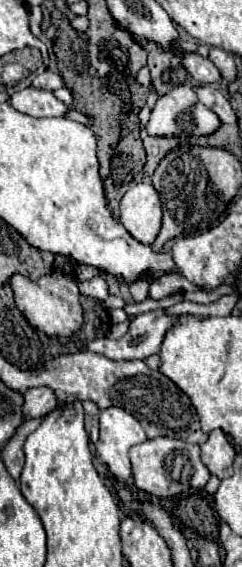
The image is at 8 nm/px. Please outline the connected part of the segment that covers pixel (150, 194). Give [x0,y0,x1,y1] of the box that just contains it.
[119,183,161,245]

